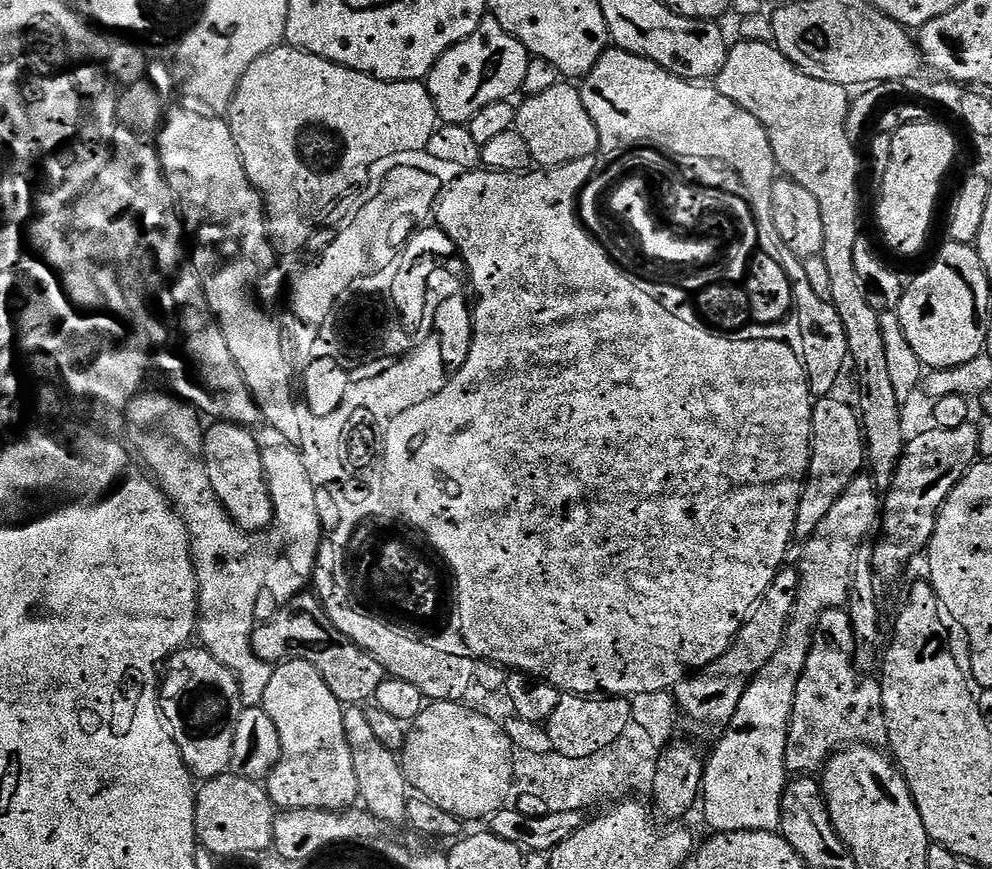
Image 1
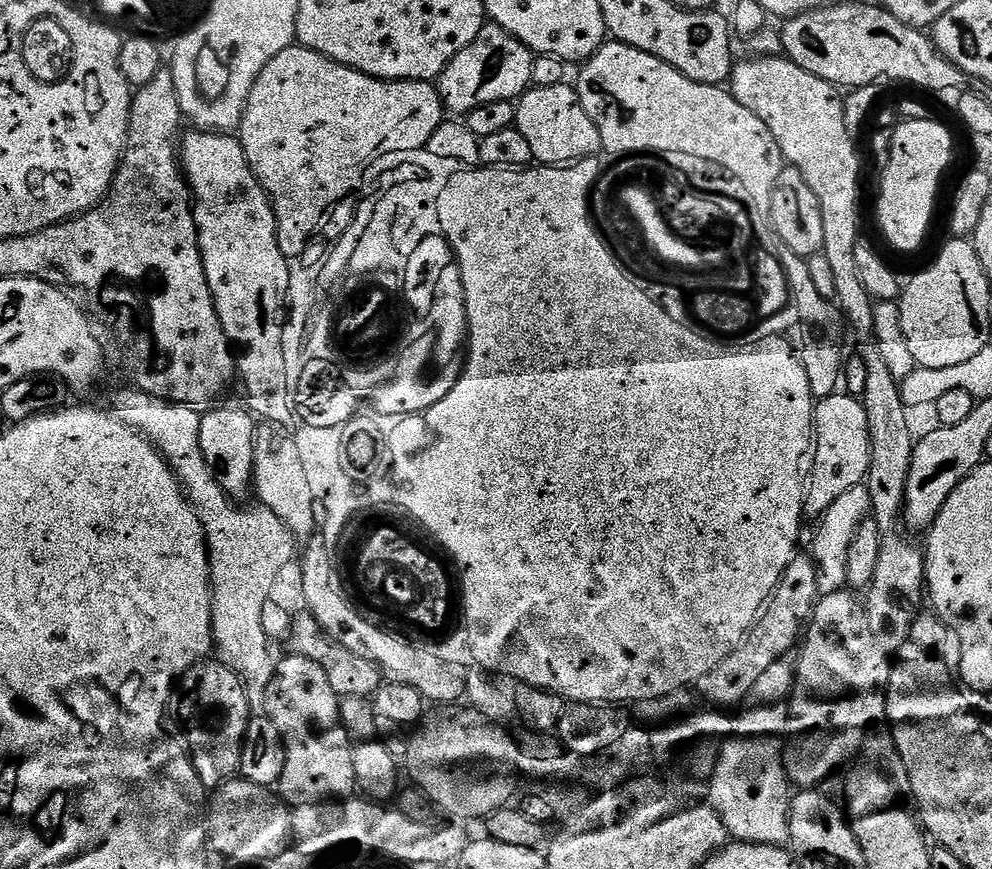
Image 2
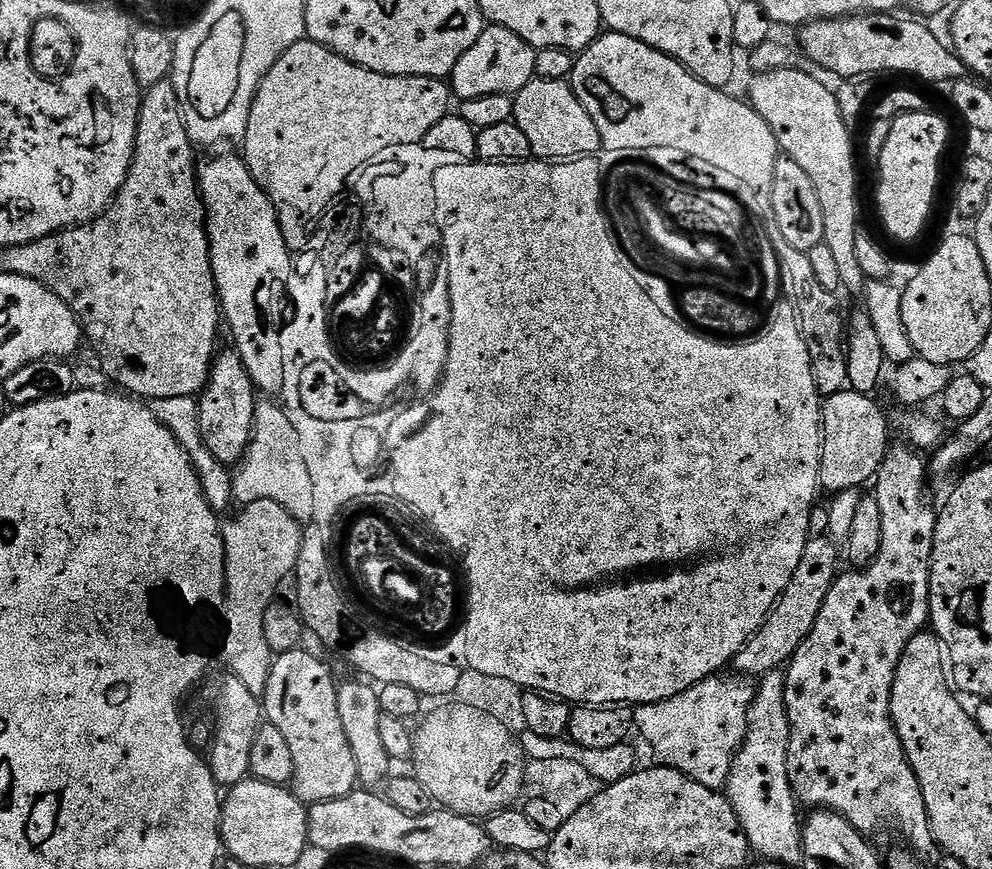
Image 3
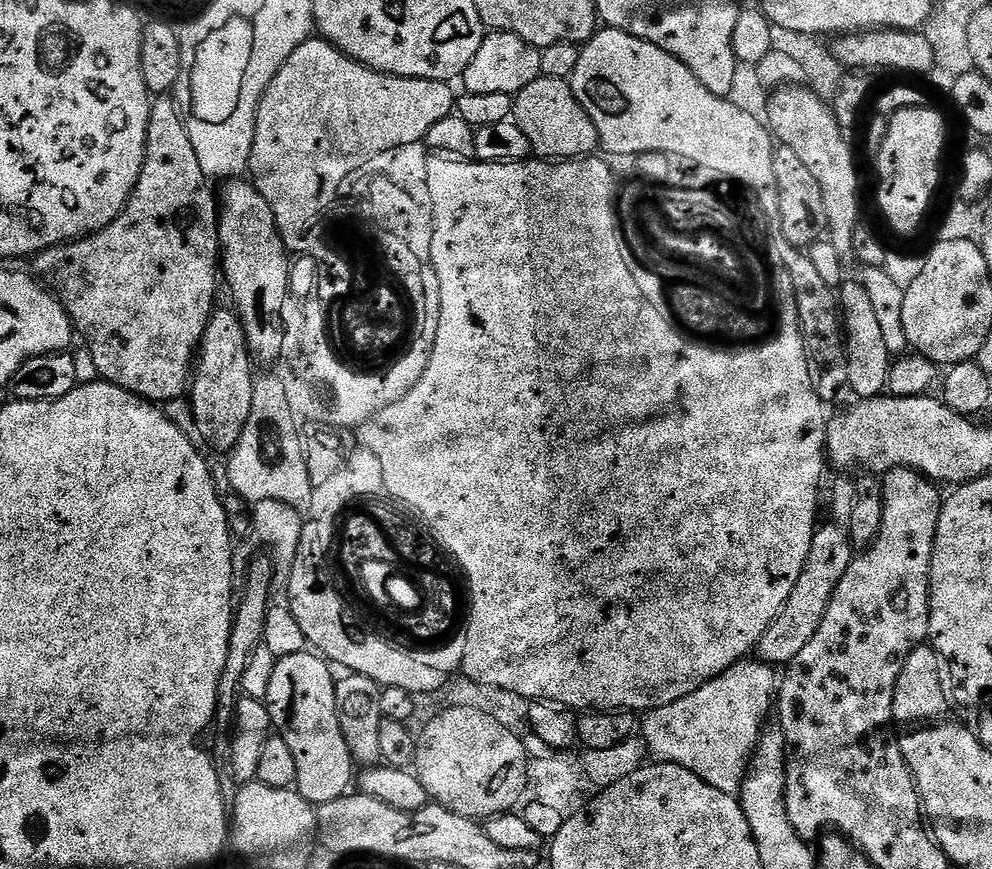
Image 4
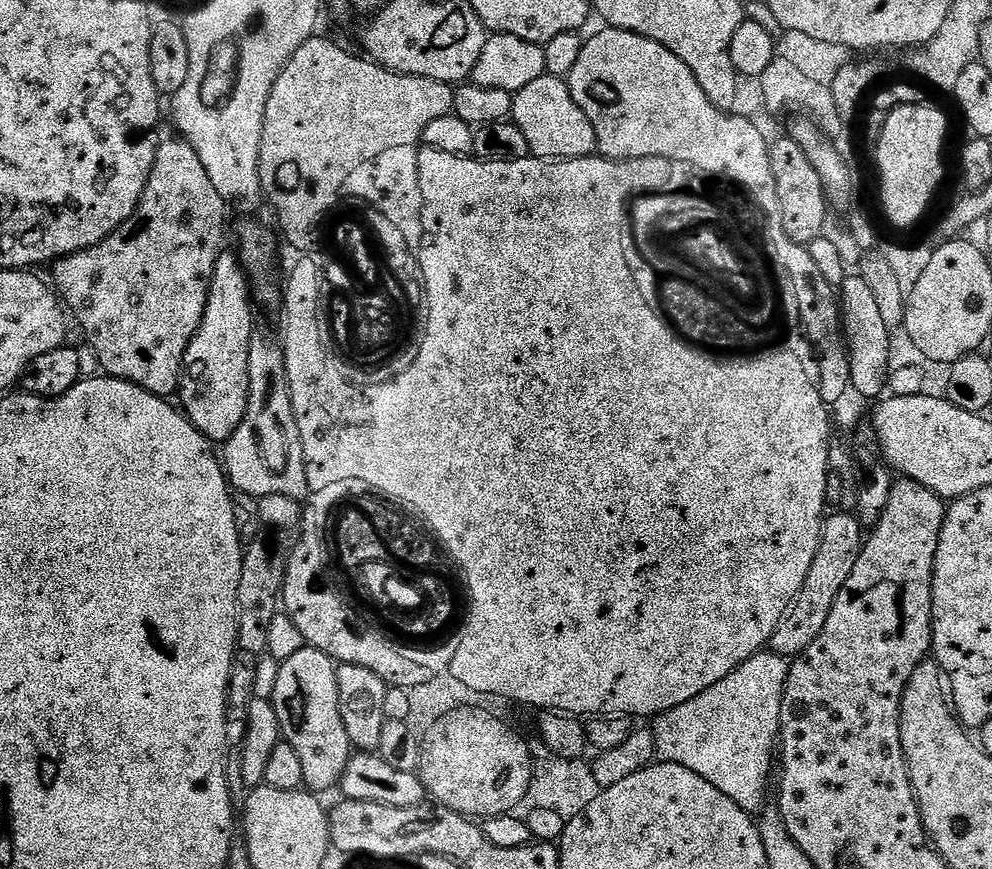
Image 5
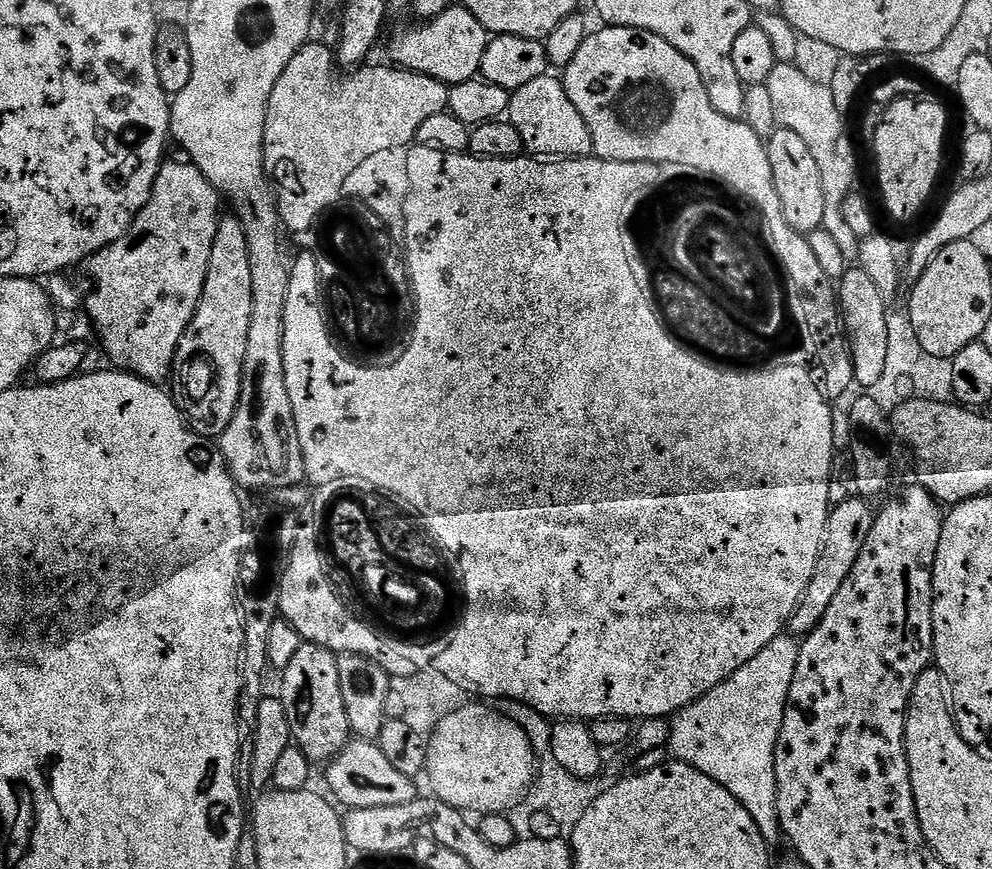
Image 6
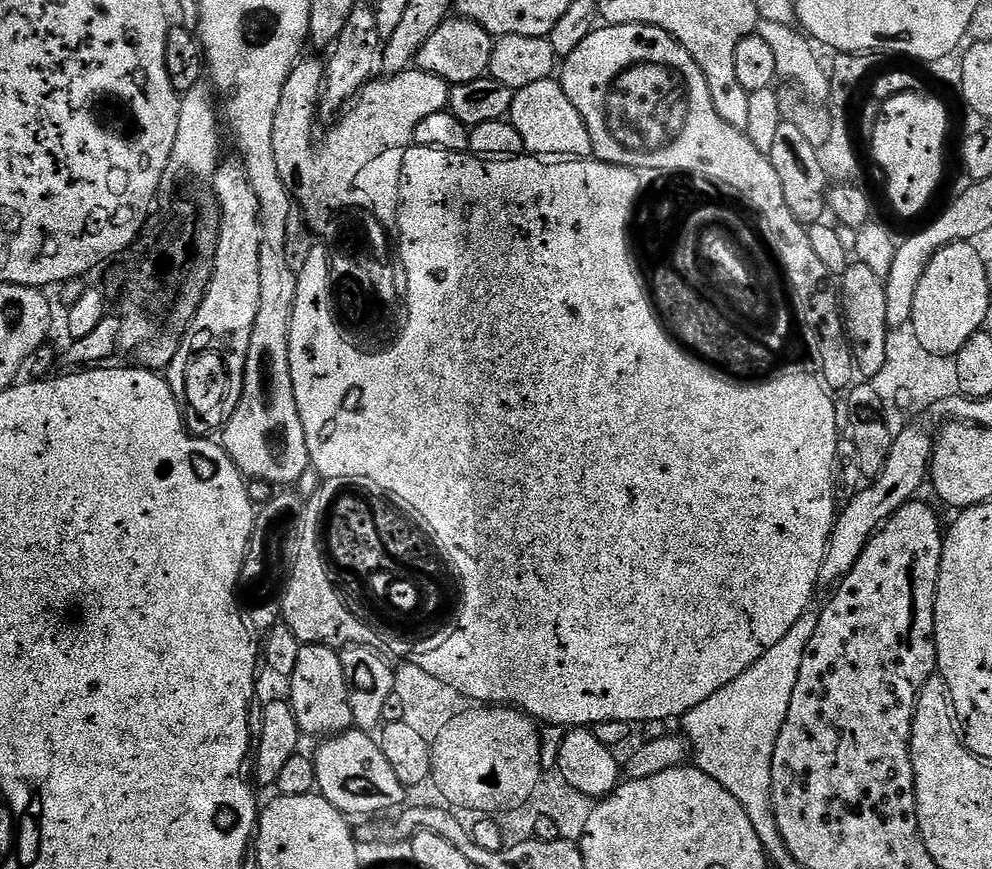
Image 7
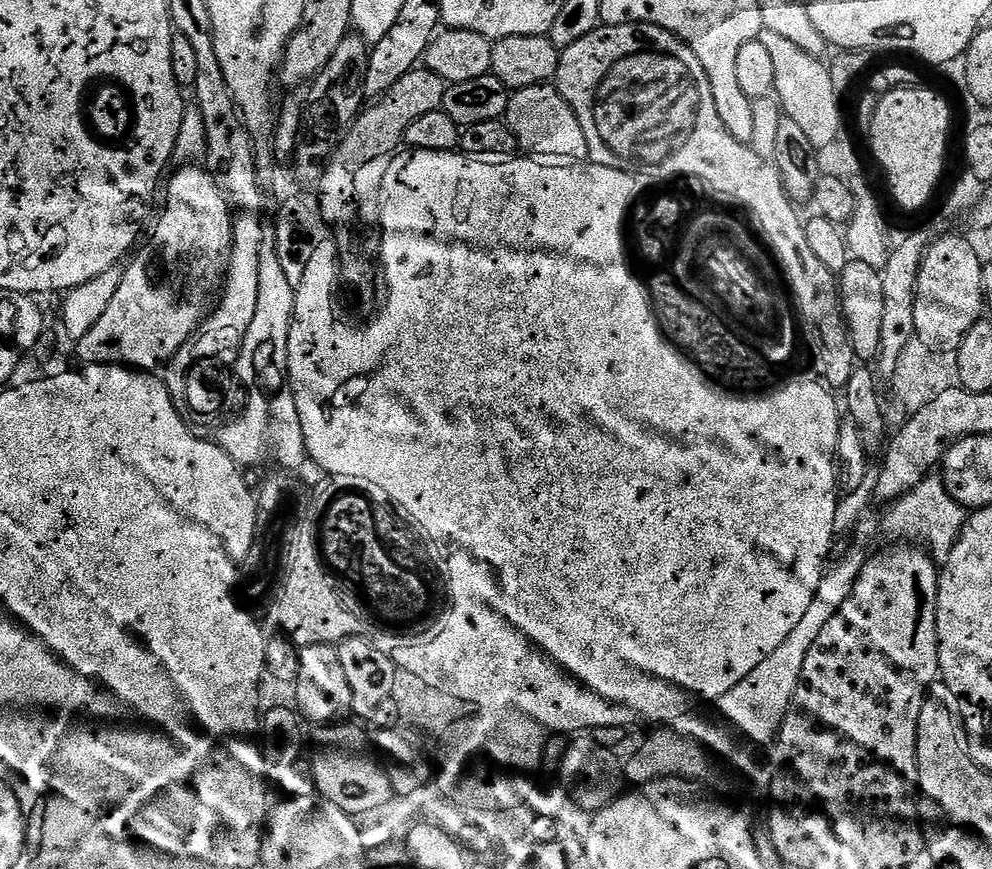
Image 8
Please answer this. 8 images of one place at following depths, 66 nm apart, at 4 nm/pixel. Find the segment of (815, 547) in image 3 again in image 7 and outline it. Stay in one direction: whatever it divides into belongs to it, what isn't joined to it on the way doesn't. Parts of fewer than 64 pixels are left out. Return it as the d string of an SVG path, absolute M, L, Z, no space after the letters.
M920 422L909 423L912 424L909 428L895 433L890 456L886 459L882 472L867 486L861 487L860 491L849 499L852 501L845 508L843 505L839 509L836 522L832 525L832 538L828 541L828 549L824 552L824 561L820 567L821 585L835 585L843 580L884 521L889 520L903 504L913 499L919 493L916 491L929 479L934 436L916 423Z

